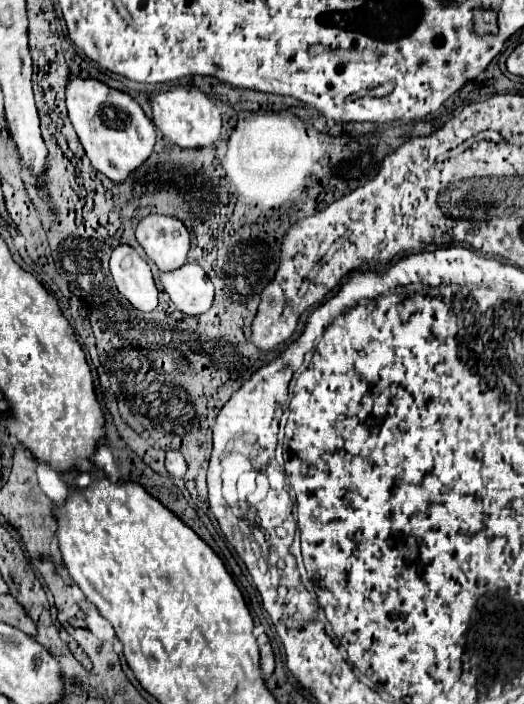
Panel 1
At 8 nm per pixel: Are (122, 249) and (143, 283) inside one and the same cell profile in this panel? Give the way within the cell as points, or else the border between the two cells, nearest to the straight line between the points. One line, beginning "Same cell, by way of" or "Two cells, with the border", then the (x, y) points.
Same cell, by way of (140, 267)

